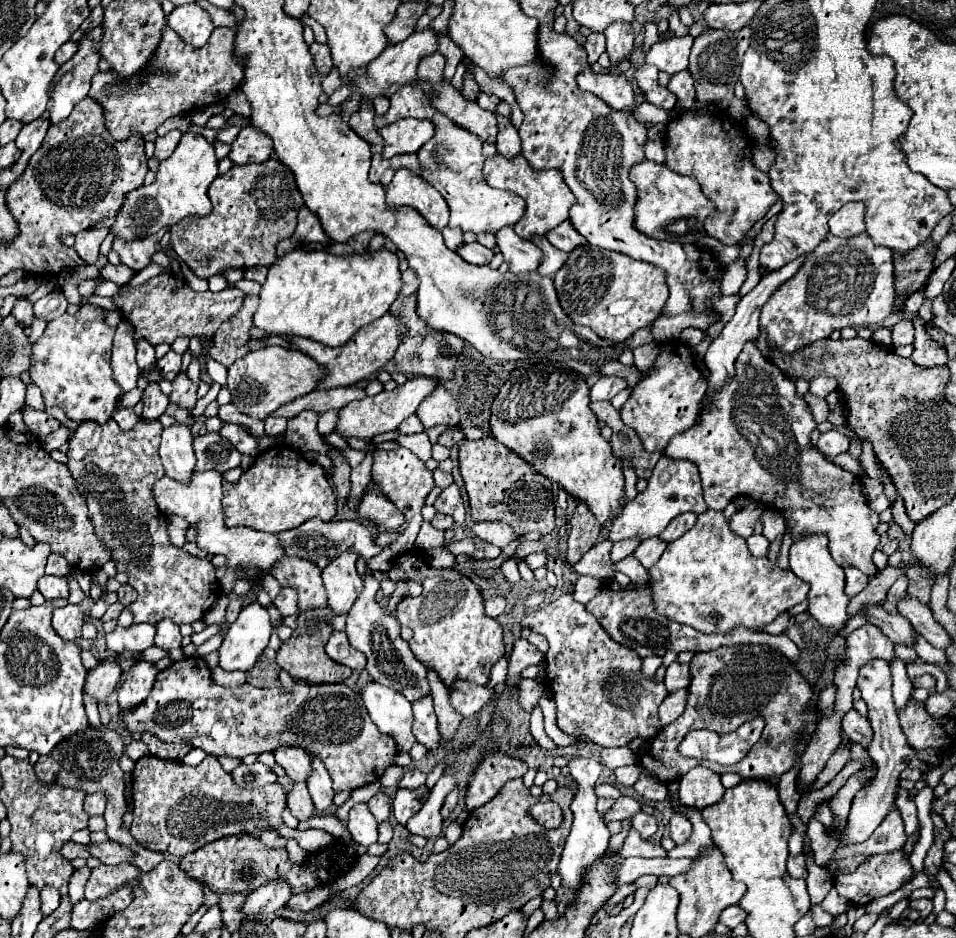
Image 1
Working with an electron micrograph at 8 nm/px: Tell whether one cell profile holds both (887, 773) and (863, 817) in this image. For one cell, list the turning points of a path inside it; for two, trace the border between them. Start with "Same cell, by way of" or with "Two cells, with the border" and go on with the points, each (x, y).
Same cell, by way of (877, 795)

